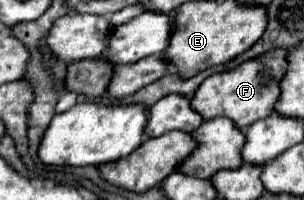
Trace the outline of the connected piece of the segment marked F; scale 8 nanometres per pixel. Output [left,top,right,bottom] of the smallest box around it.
[191,49,287,129]

